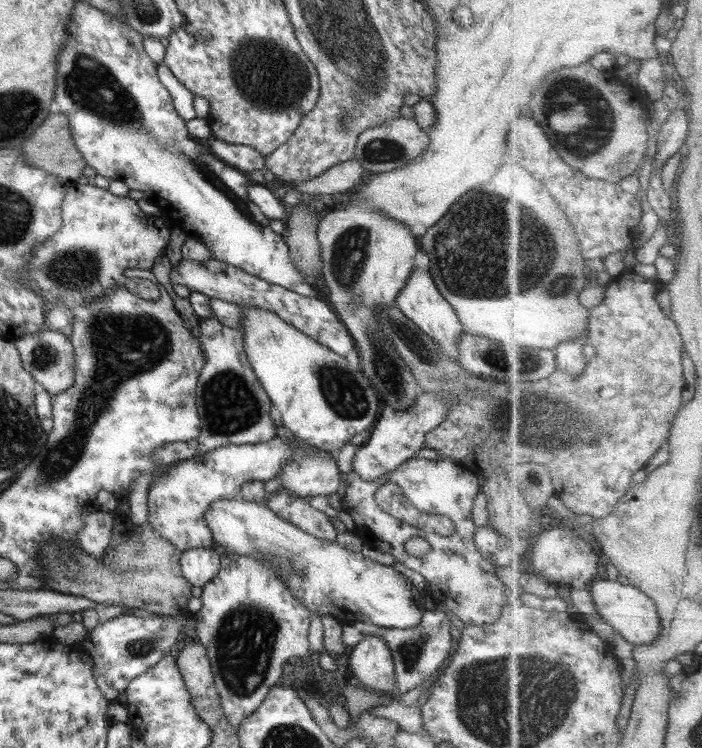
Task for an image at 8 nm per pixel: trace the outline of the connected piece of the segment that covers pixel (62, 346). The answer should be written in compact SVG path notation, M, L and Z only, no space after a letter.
M50 330L26 334L22 338L14 340L14 345L21 356L22 364L40 382L50 395L58 395L70 389L74 385L75 360L73 346L70 339L60 332Z

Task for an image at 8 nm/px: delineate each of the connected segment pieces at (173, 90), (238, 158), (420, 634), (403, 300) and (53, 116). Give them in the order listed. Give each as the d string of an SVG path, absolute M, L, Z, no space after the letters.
M164 63L158 65L157 75L160 82L169 90L176 112L185 121L196 117L194 104L192 104L194 93L190 92Z
M214 135L204 142L212 149L216 157L242 172L252 172L252 170L264 172L266 170L265 156L250 146L230 144L224 140L218 140Z
M438 609L425 610L422 614L420 624L416 624L414 628L406 628L406 630L398 628L384 628L371 625L365 622L344 623L342 629L342 644L348 649L356 646L362 641L362 637L367 634L373 634L382 637L382 641L386 641L386 645L390 647L392 660L395 665L395 694L402 695L414 690L419 685L430 681L434 678L433 672L442 670L444 660L450 655L452 650L452 622L446 612Z
M415 269L410 278L407 279L406 286L396 297L395 305L404 313L414 325L418 326L434 343L438 344L438 350L446 352L448 358L457 360L458 342L465 334L464 328L458 319L458 313L452 308L450 303L438 292L430 272L426 269Z
M56 110L50 112L42 124L25 141L22 141L20 149L25 162L30 166L46 170L67 183L83 180L82 170L86 168L86 160L75 145L69 130L69 120L65 114Z

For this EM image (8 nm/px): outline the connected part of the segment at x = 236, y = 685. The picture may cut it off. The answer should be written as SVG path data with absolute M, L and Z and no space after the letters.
M227 552L221 555L220 566L216 576L202 586L202 607L196 612L198 624L194 632L196 640L207 650L222 711L238 730L240 722L262 705L269 689L282 678L283 666L309 657L312 649L308 643L308 629L312 611L302 605L302 600L292 597L288 585L270 567L270 562L259 555L251 557Z

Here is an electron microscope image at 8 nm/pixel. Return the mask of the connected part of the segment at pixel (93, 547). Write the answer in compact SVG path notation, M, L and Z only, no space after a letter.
M84 511L82 512L82 529L78 529L78 544L86 554L100 558L104 555L110 537L112 537L114 512Z

